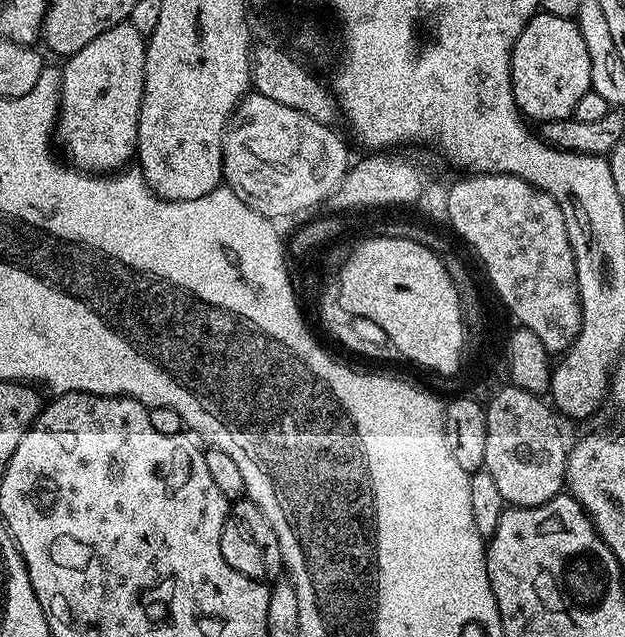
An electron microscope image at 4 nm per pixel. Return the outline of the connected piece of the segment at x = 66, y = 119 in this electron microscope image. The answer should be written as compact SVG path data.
M128 21L119 23L105 33L100 33L99 37L91 41L79 52L68 56L64 60L65 67L61 71L61 110L57 112L56 134L61 134L61 139L65 142L65 151L70 155L72 166L84 169L90 173L116 173L126 166L128 159L134 158L137 150L137 130L139 129L139 109L143 101L143 73L145 72L145 44L146 36L139 33Z

